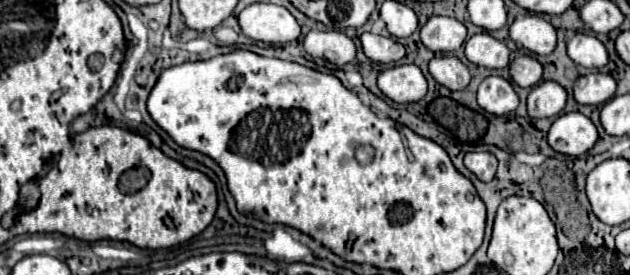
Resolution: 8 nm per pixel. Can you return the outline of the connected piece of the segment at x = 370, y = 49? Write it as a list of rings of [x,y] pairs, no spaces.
[[[363,33],[361,45],[363,45],[363,53],[375,63],[395,63],[405,57],[405,47],[393,37]]]

